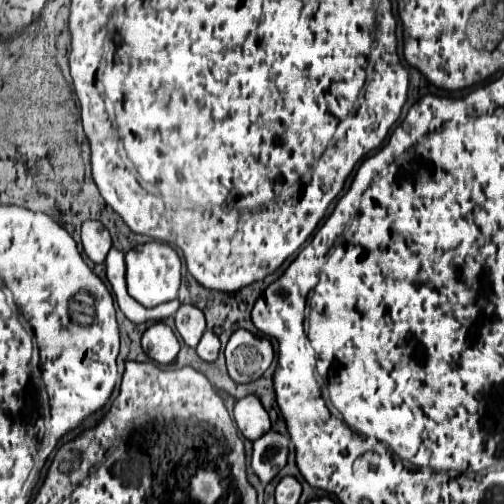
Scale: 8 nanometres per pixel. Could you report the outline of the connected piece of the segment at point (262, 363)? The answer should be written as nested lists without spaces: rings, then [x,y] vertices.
[[[237,329],[225,347],[225,357],[233,381],[251,383],[269,369],[273,345],[269,339],[255,337],[247,329]]]

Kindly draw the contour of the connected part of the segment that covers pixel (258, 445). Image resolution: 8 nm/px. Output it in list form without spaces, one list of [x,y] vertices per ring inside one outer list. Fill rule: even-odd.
[[[267,431],[265,437],[259,437],[253,443],[251,467],[263,483],[269,483],[287,463],[289,457],[289,439],[277,431]]]

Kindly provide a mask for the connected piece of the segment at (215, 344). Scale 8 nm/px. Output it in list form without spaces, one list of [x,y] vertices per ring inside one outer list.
[[[207,331],[199,345],[197,345],[197,355],[203,359],[203,361],[215,361],[217,355],[219,355],[219,349],[221,349],[221,343],[219,343],[219,337],[213,333],[213,331]]]

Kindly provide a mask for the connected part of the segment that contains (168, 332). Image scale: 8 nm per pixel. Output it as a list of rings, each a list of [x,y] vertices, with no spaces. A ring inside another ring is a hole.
[[[153,323],[143,333],[143,351],[157,363],[173,363],[179,353],[179,341],[167,323]]]

